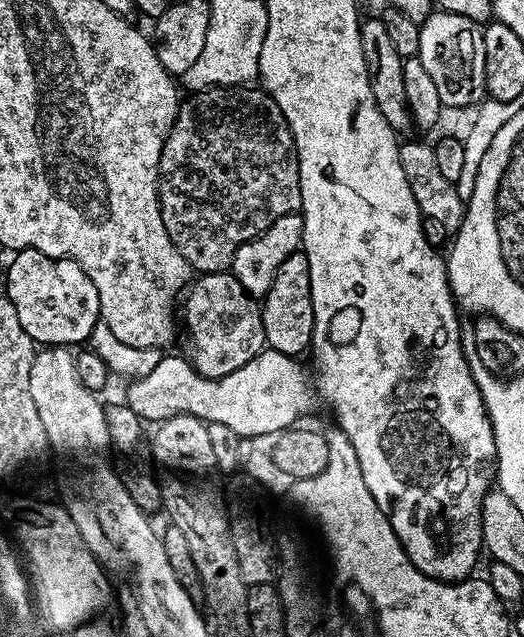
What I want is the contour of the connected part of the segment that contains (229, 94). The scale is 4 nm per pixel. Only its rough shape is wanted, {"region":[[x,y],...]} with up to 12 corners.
{"region":[[261,87],[178,104],[171,243],[198,274],[300,210],[291,127]]}

